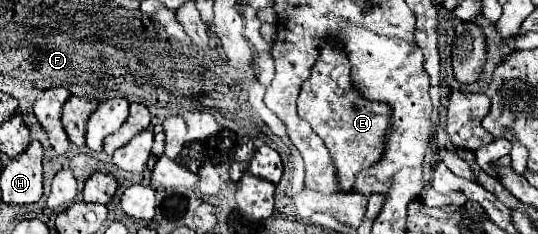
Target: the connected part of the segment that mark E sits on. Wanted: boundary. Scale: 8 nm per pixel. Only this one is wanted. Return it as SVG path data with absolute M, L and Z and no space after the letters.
M323 39L311 77L303 83L297 99L299 117L305 119L323 139L331 161L335 161L339 181L337 187L341 193L349 193L357 173L381 159L385 153L385 135L389 133L391 123L391 107L377 101L369 103L365 97L361 97L361 93L353 87L349 71L349 59L345 53L341 53L341 47L337 47L337 39Z

